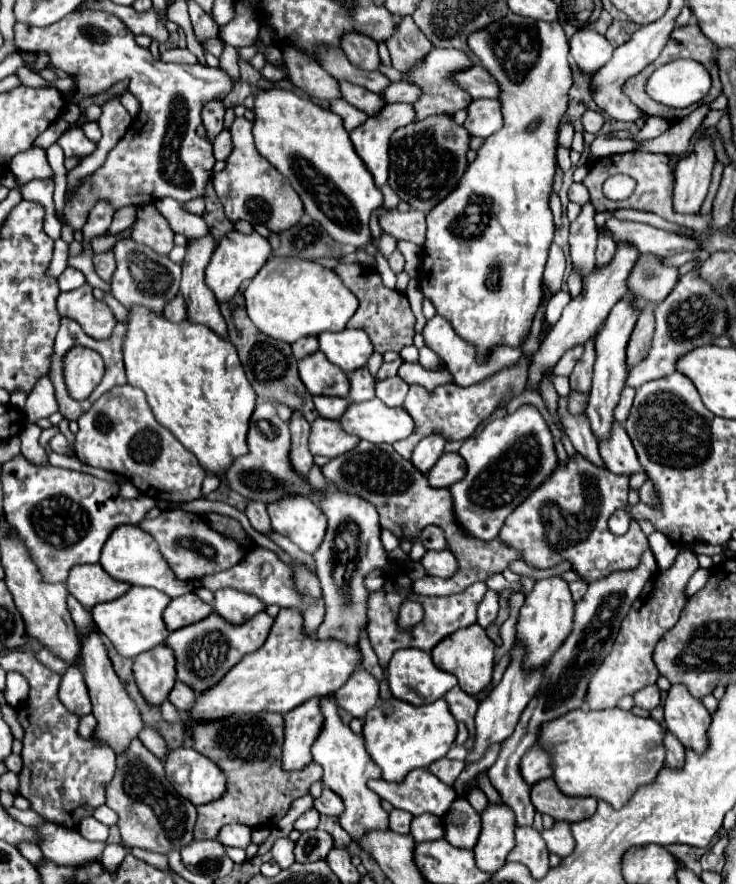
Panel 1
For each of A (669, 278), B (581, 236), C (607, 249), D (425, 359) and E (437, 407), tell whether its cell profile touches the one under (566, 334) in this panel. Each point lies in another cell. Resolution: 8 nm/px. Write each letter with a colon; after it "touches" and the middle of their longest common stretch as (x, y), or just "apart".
A: touches (630, 274)
B: touches (590, 274)
C: touches (611, 259)
D: apart
E: touches (527, 374)

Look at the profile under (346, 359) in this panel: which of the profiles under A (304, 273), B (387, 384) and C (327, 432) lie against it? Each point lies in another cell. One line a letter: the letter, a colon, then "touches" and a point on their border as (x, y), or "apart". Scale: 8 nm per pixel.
A: touches (331, 331)
B: apart
C: apart

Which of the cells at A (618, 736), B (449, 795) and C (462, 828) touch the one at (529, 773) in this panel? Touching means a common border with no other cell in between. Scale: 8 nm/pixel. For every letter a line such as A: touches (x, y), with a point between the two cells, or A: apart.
A: touches (548, 761)
B: apart
C: apart

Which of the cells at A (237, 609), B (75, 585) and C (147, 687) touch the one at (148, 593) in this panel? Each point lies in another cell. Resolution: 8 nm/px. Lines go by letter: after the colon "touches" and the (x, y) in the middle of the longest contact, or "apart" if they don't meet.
A: apart
B: touches (111, 600)
C: touches (148, 650)

